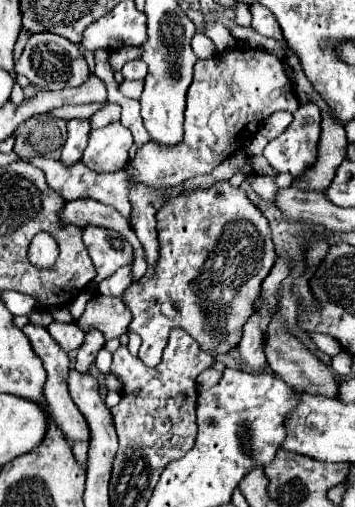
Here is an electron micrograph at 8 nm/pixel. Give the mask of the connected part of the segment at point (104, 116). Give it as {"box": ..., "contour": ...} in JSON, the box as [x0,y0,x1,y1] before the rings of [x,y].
{"box":[91,103,119,129],"contour":[[[107,103],[105,109],[97,111],[97,113],[91,117],[91,129],[101,129],[101,127],[113,123],[113,121],[119,121],[119,117],[117,117],[117,105]]]}

